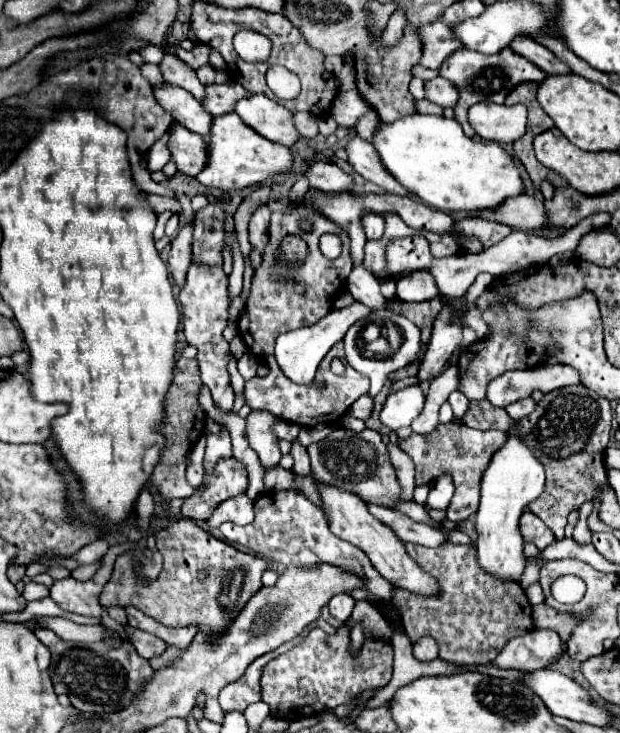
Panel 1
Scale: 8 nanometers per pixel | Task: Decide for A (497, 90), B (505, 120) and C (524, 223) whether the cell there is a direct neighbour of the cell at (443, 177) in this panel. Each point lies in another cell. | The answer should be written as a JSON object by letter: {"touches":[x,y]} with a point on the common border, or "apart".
{"A":{"touches":[462,128]},"B":{"touches":[494,142]},"C":{"touches":[501,206]}}

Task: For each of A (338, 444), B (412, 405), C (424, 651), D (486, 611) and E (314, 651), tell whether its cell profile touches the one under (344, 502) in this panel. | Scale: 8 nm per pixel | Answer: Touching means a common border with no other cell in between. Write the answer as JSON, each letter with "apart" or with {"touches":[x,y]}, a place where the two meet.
{"A":{"touches":[344,490]},"B":"apart","C":"apart","D":{"touches":[426,572]},"E":"apart"}

